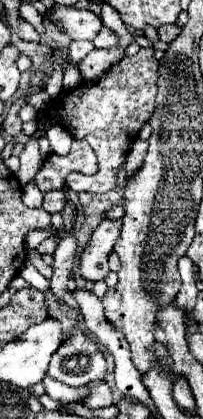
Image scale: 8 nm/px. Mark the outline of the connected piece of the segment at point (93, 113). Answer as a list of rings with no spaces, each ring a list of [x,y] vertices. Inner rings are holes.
[[[140,48],[134,56],[122,58],[114,68],[112,74],[100,78],[98,82],[80,84],[70,92],[62,92],[54,100],[54,108],[50,114],[56,114],[62,126],[80,140],[86,140],[98,156],[98,172],[96,174],[80,174],[72,172],[72,180],[66,180],[70,190],[90,192],[90,194],[104,194],[114,188],[116,172],[124,164],[126,154],[132,142],[138,136],[138,130],[148,122],[154,112],[154,96],[156,96],[156,74],[158,60],[154,58],[152,48]]]

